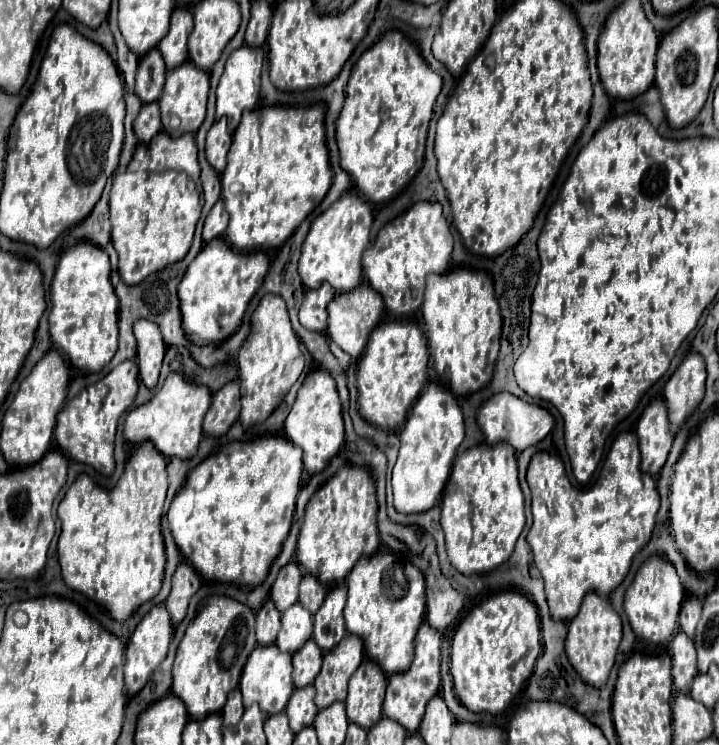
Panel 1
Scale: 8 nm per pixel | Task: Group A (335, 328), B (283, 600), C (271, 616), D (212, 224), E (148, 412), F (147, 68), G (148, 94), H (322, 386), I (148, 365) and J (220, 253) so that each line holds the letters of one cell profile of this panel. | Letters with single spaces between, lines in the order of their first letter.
A
B
C
D
E
F G
H
I
J

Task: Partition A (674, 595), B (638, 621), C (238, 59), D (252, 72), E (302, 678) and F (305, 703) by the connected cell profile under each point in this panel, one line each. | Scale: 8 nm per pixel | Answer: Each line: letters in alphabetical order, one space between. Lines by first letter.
A B
C D
E
F

